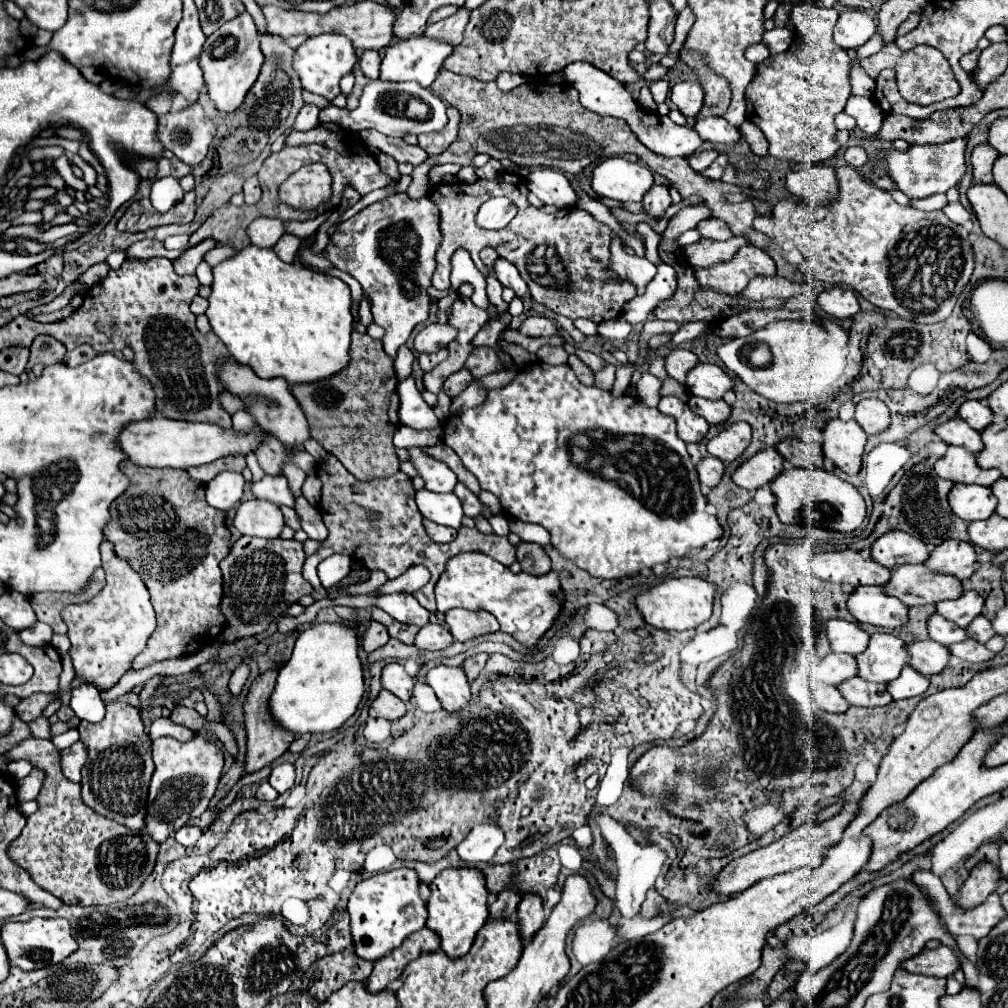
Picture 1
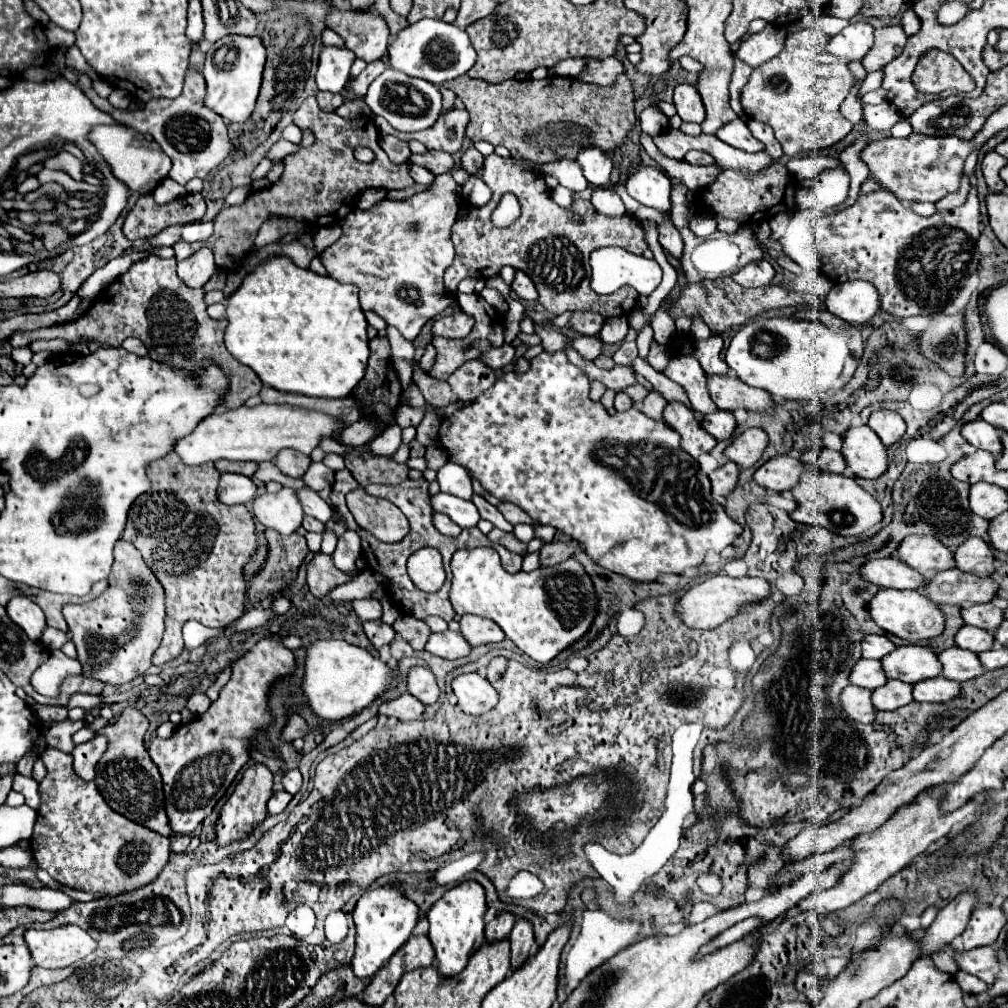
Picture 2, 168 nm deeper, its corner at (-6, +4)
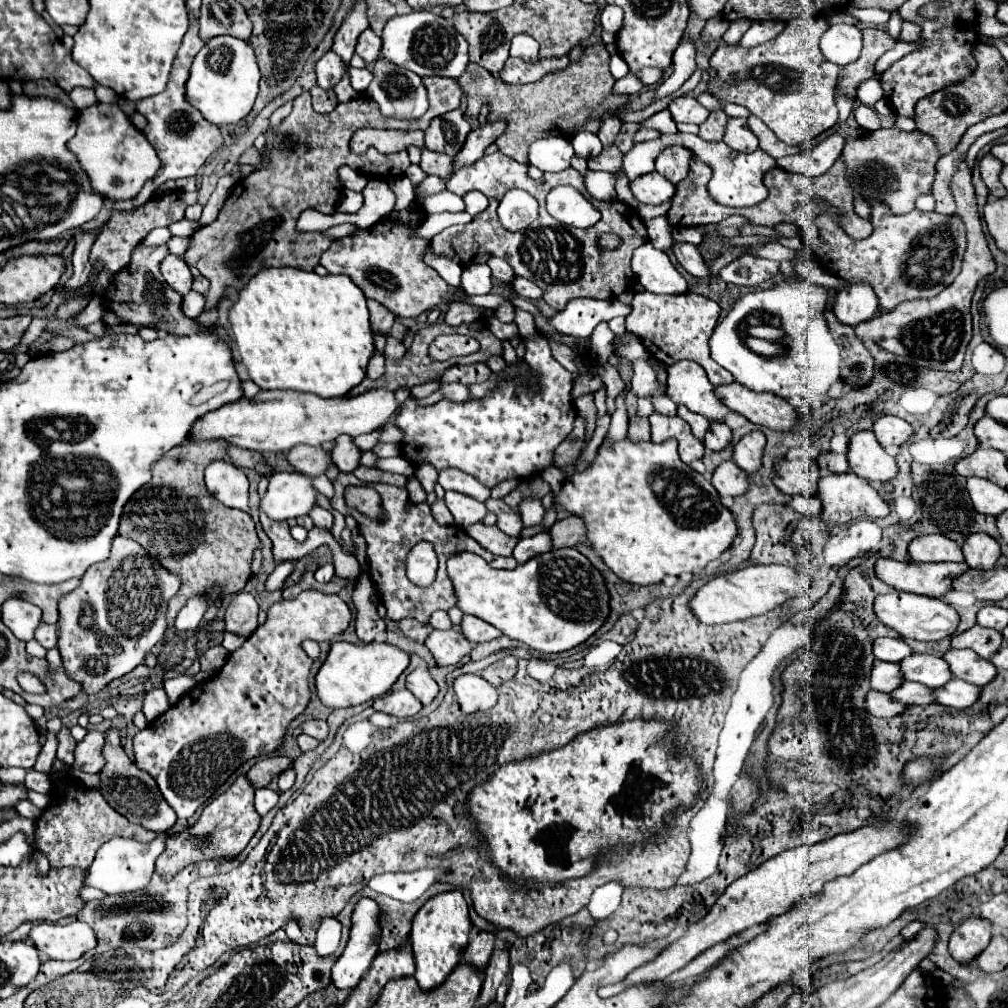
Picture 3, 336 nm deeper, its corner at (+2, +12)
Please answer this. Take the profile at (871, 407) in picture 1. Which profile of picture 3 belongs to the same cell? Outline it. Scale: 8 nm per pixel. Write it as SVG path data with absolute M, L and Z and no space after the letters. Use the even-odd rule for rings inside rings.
M882 415L874 423L874 435L882 447L900 447L908 443L908 439L914 435L914 429L900 417Z

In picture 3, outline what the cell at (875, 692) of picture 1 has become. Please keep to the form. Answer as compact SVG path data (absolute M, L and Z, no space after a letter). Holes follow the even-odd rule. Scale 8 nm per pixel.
M906 681L900 689L896 689L892 693L892 697L898 699L900 703L906 703L906 705L932 705L932 703L936 703L932 689L922 683L914 683L914 681Z

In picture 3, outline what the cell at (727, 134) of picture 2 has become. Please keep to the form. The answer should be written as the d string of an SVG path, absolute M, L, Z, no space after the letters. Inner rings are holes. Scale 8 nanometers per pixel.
M728 119L724 143L740 153L752 153L758 149L758 137L748 129L746 119Z

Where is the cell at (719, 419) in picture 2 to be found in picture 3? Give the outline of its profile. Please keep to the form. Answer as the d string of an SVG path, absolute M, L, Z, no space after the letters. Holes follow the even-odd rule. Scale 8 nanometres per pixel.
M712 423L704 437L704 445L710 451L722 451L730 445L730 441L732 441L732 431L728 429L726 423Z

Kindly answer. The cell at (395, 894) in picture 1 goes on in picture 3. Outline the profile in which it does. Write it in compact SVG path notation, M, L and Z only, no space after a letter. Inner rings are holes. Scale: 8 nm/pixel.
M362 897L352 915L350 941L342 957L332 967L332 985L336 989L354 989L364 973L368 971L372 959L378 953L380 941L380 919L376 901Z

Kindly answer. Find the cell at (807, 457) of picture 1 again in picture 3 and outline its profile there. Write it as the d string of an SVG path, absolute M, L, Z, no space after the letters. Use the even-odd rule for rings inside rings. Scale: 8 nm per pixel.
M822 453L818 457L818 467L824 473L848 473L850 465L848 465L848 457L846 455L838 455L838 453Z

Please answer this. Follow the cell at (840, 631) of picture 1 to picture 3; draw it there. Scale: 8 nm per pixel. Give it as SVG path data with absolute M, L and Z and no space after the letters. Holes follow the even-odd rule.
M876 639L874 641L874 655L880 661L888 661L888 663L900 663L902 659L906 659L910 653L914 653L910 649L910 645L902 639Z

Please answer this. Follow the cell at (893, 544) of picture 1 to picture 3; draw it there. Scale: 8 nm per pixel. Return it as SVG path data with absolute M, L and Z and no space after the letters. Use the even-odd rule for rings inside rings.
M924 535L910 543L908 553L912 561L940 563L940 561L964 561L962 547L944 535Z

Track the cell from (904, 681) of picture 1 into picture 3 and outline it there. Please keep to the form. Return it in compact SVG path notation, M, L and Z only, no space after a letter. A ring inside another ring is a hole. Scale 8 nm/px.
M952 679L950 683L946 683L940 689L934 689L936 699L946 705L946 707L954 707L954 709L968 709L972 707L978 699L980 699L982 689L978 685L970 685L962 679Z

